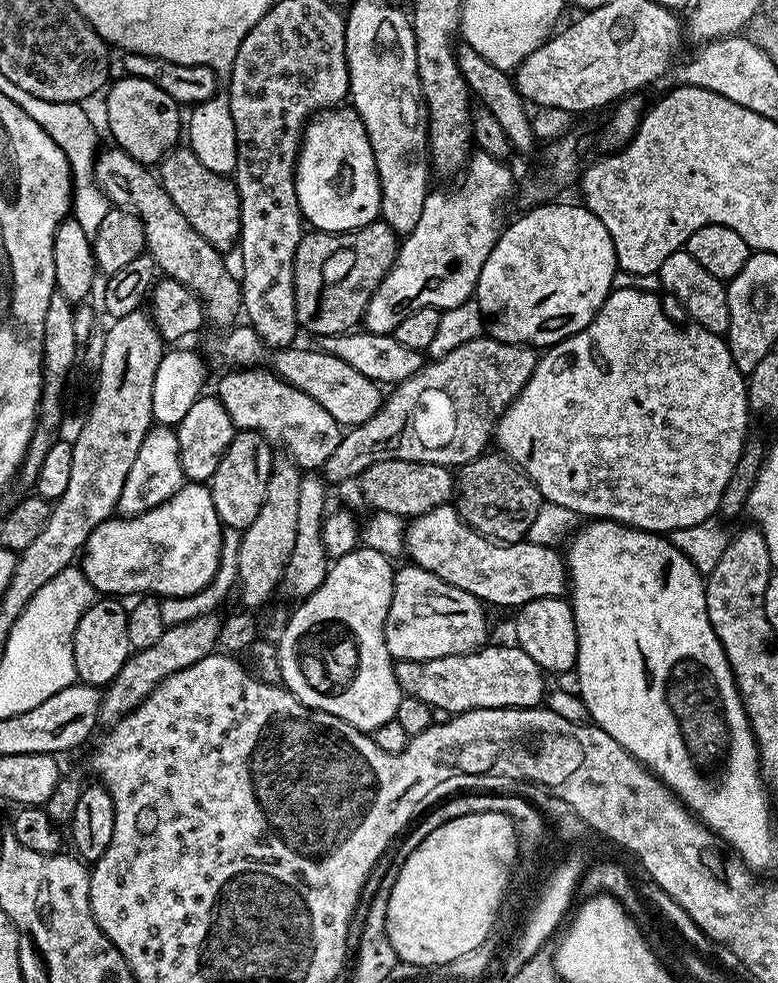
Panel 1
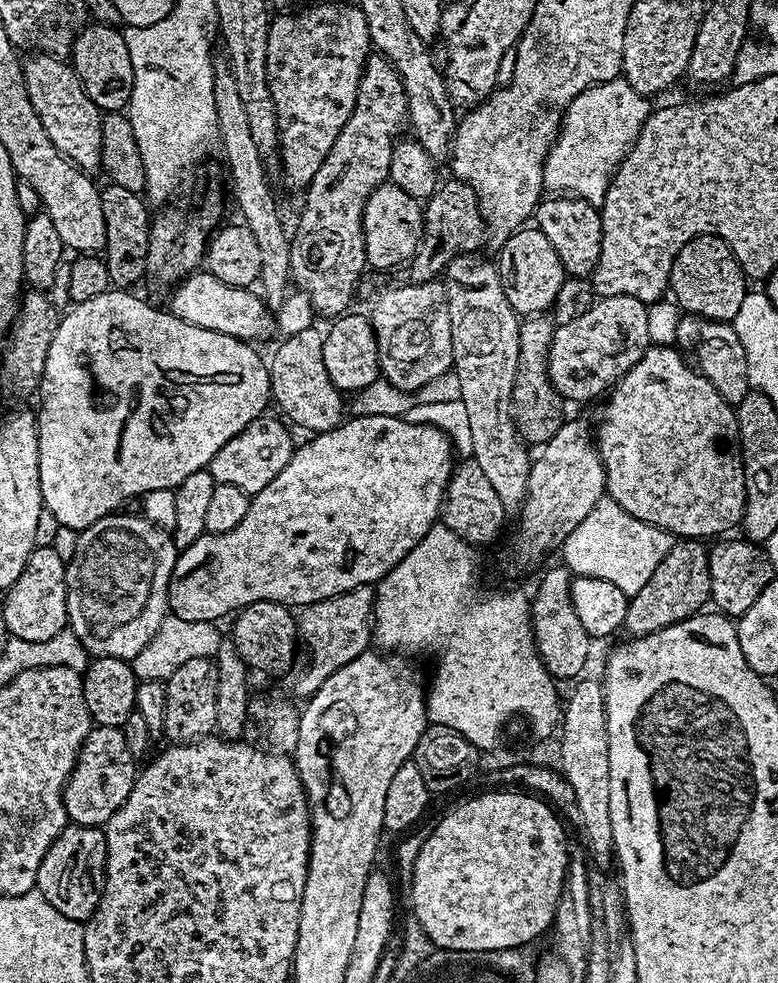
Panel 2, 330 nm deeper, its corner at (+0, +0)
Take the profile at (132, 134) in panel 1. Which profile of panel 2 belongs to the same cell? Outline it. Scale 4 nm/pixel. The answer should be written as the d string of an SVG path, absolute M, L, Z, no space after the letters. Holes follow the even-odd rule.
M89 23L76 39L70 63L75 68L86 94L100 107L101 113L124 112L127 109L136 70L130 62L130 50L126 50L124 32L119 27Z

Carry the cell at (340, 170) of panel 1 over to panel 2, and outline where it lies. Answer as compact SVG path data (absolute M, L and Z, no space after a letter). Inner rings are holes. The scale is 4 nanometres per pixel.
M391 182L379 184L370 194L362 218L364 249L367 265L378 270L388 270L400 264L407 265L416 255L424 233L424 209L421 201L415 200L406 190Z

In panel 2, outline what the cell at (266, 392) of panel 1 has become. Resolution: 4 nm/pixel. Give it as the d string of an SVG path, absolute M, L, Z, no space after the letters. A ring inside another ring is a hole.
M265 414L250 422L214 458L209 462L206 471L216 479L216 483L226 486L238 486L238 490L249 494L261 492L278 474L282 474L282 466L290 462L294 451L292 436L288 433L289 425L283 419L275 420L271 414Z

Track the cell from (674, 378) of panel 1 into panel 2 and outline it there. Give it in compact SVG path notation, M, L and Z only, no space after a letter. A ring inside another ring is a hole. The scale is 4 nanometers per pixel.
M650 346L650 347L648 347L648 349L647 349L647 350L646 350L646 354L642 354L642 358L641 358L641 359L640 359L640 361L639 361L639 362L637 362L637 364L635 364L635 365L634 365L634 367L632 367L632 369L631 369L631 370L630 370L630 371L629 371L629 372L628 372L628 373L627 373L627 374L626 374L626 375L625 375L625 376L623 376L623 378L621 378L621 380L617 380L617 381L616 381L616 383L615 383L615 385L614 385L614 387L613 387L613 388L612 388L612 389L611 389L611 392L610 392L610 395L609 395L609 396L608 396L608 397L607 397L607 400L608 400L608 405L606 405L606 406L605 406L605 408L604 408L604 421L602 421L602 422L601 422L601 424L600 424L600 425L598 425L598 426L597 426L597 425L595 425L595 428L594 428L594 439L595 439L595 442L596 442L596 451L597 451L597 452L599 452L599 454L600 454L600 457L601 457L601 458L602 458L602 466L603 466L603 467L604 467L604 473L605 473L605 474L606 474L606 478L607 478L607 479L608 479L608 483L607 483L607 485L606 485L606 492L607 492L607 495L608 495L608 496L609 496L609 497L610 497L610 498L611 498L611 499L612 499L612 500L613 500L613 501L614 501L614 502L618 502L618 506L622 506L622 510L626 510L626 514L630 514L630 515L631 515L631 516L633 516L633 517L634 517L634 518L638 518L638 519L639 519L639 520L641 520L641 521L642 521L642 522L646 522L646 523L647 523L647 524L649 524L649 525L650 525L650 526L658 526L658 527L659 527L659 528L661 528L661 529L662 529L662 530L663 530L663 532L671 532L671 533L672 533L672 535L673 535L673 537L676 537L676 538L709 538L709 537L708 537L708 536L716 536L716 535L717 535L717 536L716 536L716 537L719 537L719 536L720 536L720 535L721 535L721 534L724 534L724 533L720 533L720 534L719 534L719 532L724 532L724 531L726 531L726 530L727 530L727 528L732 528L732 527L734 527L734 526L735 526L735 524L736 524L736 527L737 527L737 525L739 525L739 524L740 524L740 523L741 523L741 521L743 521L743 519L744 519L744 503L745 503L745 502L746 502L746 490L745 490L745 489L744 489L744 464L743 464L743 463L742 463L742 462L741 462L741 461L740 461L740 428L739 428L739 427L738 427L738 426L737 426L737 425L736 425L736 410L735 410L735 407L733 407L733 405L730 405L730 404L728 404L728 403L727 403L727 402L726 402L726 401L724 401L724 399L723 399L723 398L722 398L722 394L718 394L718 390L714 390L714 386L710 386L710 382L709 382L709 381L708 381L708 380L707 380L707 379L706 379L706 378L705 378L705 377L704 377L704 376L702 376L702 375L700 375L700 373L699 373L699 371L697 371L697 369L696 369L696 368L695 368L695 367L692 367L692 366L689 366L689 368L687 368L687 366L686 366L686 365L684 365L684 360L683 360L683 358L682 358L682 357L680 357L680 356L679 356L679 354L678 354L678 353L676 353L676 352L675 352L675 350L674 350L674 349L672 349L672 348L656 348L656 346Z

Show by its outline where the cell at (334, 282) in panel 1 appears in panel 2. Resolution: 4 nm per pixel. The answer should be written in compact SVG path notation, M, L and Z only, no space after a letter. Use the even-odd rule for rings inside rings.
M455 178L439 185L438 191L423 205L424 233L416 255L410 261L411 279L421 284L427 280L437 279L445 271L447 265L456 256L472 254L480 243L485 243L486 229L480 213L480 203L476 191L469 184Z

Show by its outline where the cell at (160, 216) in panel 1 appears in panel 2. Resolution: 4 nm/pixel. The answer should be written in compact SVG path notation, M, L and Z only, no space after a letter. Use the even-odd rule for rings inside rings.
M32 54L27 58L29 60L25 59L22 64L26 94L30 94L30 106L34 106L34 110L42 122L42 130L46 130L50 142L54 142L54 146L70 163L75 164L83 172L95 173L100 168L100 151L102 150L102 113L100 107L86 94L75 68L67 59L51 54Z

